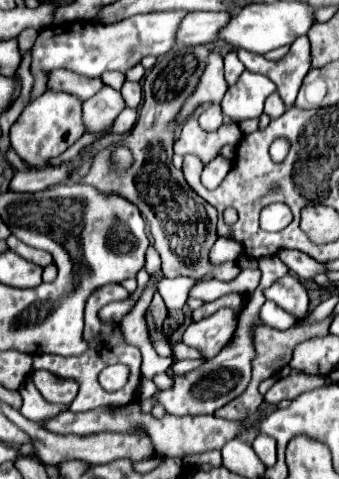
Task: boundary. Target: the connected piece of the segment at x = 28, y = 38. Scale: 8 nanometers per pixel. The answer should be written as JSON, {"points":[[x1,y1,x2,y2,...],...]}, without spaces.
{"points":[[26,28,16,40,18,40,18,50,20,50,20,58,24,58,24,54,28,52,32,48,32,44,34,44,34,40,36,40,36,36,38,36,38,32,36,30,32,30,32,28]]}

